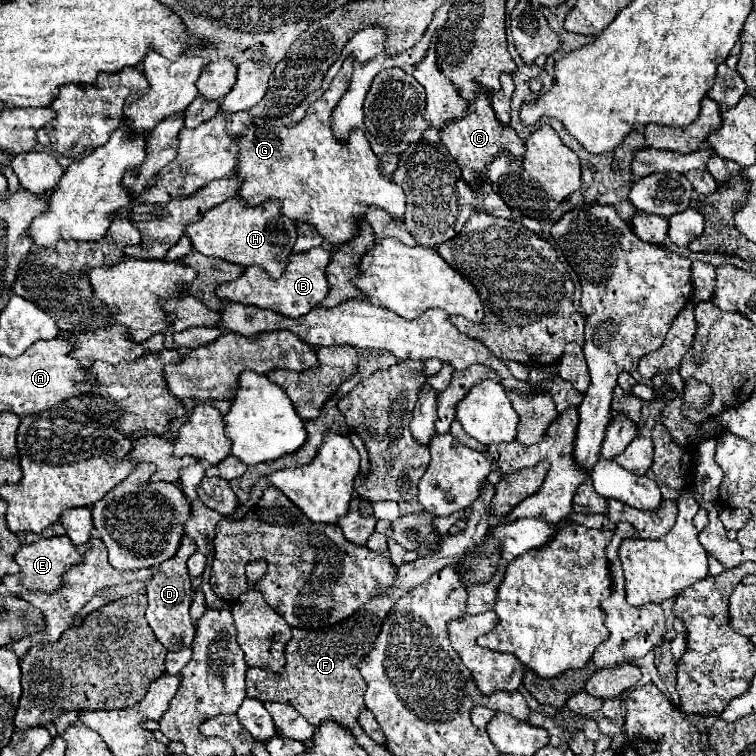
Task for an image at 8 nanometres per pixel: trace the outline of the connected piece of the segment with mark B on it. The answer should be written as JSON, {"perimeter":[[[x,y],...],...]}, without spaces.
{"perimeter":[[[323,246],[311,248],[309,252],[303,252],[303,254],[291,254],[283,276],[277,280],[267,276],[267,272],[263,268],[249,266],[249,268],[245,268],[245,274],[241,278],[237,278],[229,284],[221,284],[217,288],[217,296],[221,300],[241,302],[245,306],[273,310],[281,316],[299,318],[299,316],[305,316],[311,308],[319,306],[319,302],[329,294],[329,282],[325,278],[325,270],[327,270],[329,260],[331,260],[331,250],[327,250]]]}

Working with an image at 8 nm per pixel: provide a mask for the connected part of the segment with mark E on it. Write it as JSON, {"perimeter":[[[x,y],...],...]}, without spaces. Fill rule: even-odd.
{"perimeter":[[[53,536],[53,538],[41,538],[35,544],[23,544],[23,548],[17,552],[15,560],[21,566],[21,572],[15,574],[15,576],[5,576],[3,586],[9,594],[21,596],[23,588],[29,590],[29,592],[33,592],[33,590],[41,590],[41,592],[47,592],[47,594],[55,592],[63,584],[65,570],[69,566],[81,564],[83,556],[79,554],[79,550],[73,546],[73,542],[67,536]]]}

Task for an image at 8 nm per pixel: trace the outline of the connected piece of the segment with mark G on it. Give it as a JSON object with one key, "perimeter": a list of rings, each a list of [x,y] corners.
{"perimeter":[[[347,58],[327,92],[307,108],[307,116],[301,124],[293,128],[275,122],[267,122],[265,126],[251,124],[239,142],[241,156],[237,176],[245,180],[239,196],[251,206],[271,198],[281,200],[283,216],[295,224],[313,226],[331,246],[341,246],[355,238],[359,232],[359,216],[363,218],[371,206],[383,208],[397,222],[403,222],[405,216],[405,192],[381,176],[379,158],[373,154],[365,134],[355,130],[351,142],[341,144],[329,128],[333,106],[345,94],[351,72],[353,62]]]}

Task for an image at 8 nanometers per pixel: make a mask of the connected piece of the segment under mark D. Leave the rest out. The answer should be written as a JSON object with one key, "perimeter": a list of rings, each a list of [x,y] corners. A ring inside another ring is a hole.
{"perimeter":[[[183,536],[177,554],[159,566],[159,570],[155,572],[155,576],[151,578],[151,582],[147,586],[147,598],[149,598],[147,622],[153,628],[157,640],[169,652],[179,652],[183,648],[189,648],[195,638],[195,620],[189,616],[193,586],[191,586],[191,578],[189,578],[189,570],[187,570],[187,558],[195,550],[197,550],[197,546],[193,544],[193,540],[189,536]]]}

